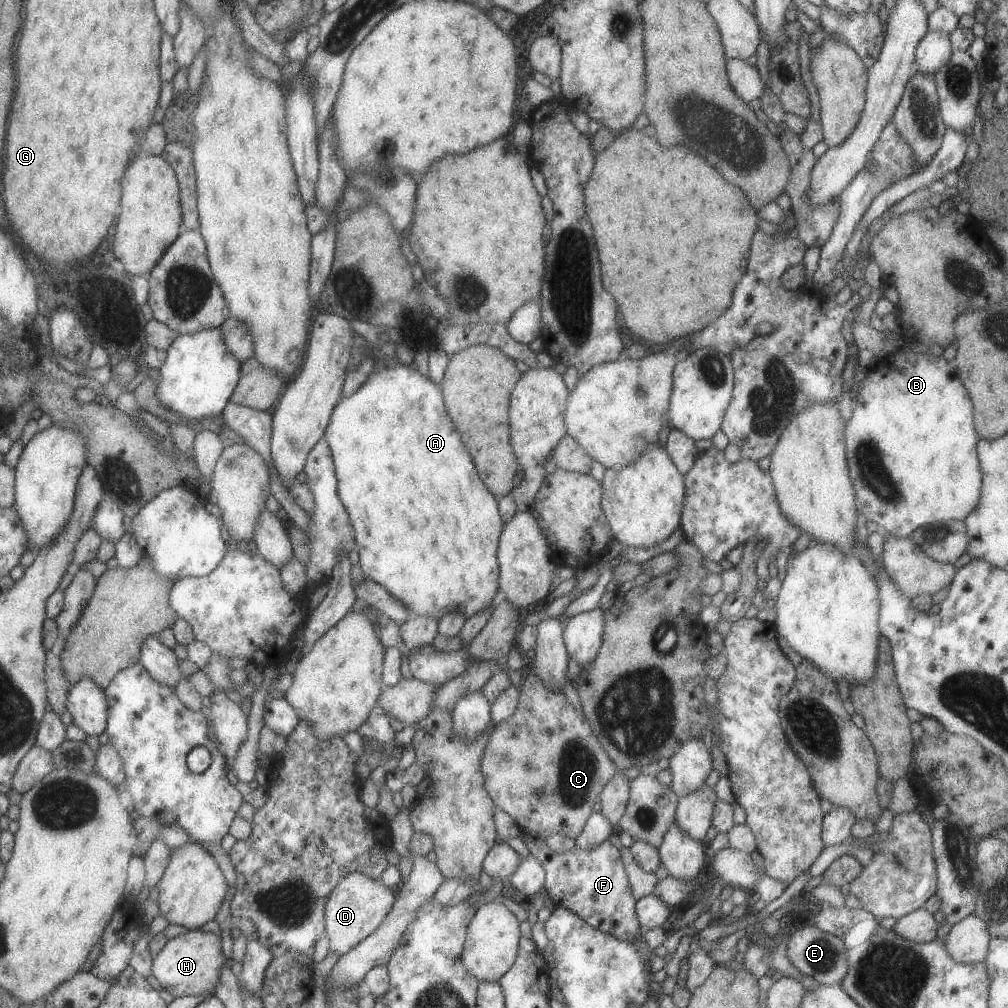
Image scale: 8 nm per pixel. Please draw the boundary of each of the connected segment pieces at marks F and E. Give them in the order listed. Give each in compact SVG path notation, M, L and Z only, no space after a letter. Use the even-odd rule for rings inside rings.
M523 833L521 836L523 843L531 850L531 855L543 866L544 869L544 888L549 899L554 906L561 906L565 910L575 914L580 920L599 930L601 933L615 936L619 940L629 940L635 942L637 938L642 938L639 932L639 924L635 916L635 900L630 890L627 876L619 850L613 846L608 840L601 842L591 850L580 850L575 845L567 852L552 852L542 839L533 838L529 834Z
M807 923L786 939L785 954L787 954L789 962L799 970L800 974L813 978L820 985L839 984L839 982L843 981L843 978L846 978L847 960L845 960L845 948L843 948L843 942L837 936L825 934L819 928Z

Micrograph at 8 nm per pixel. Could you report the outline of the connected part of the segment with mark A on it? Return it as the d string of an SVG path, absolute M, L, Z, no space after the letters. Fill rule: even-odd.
M395 364L391 368L385 366L383 370L378 372L369 372L363 385L353 394L341 398L340 402L333 408L322 439L329 446L332 455L337 480L337 495L341 504L345 506L345 511L353 528L356 551L359 555L358 564L363 575L368 580L379 584L393 598L397 598L409 610L411 617L431 616L437 621L447 612L459 612L467 619L471 618L473 614L489 608L495 594L499 593L497 590L499 572L496 553L504 524L501 522L496 506L497 498L489 493L489 490L479 479L469 452L463 448L463 444L461 444L461 440L453 428L453 422L449 420L449 416L445 412L440 386L435 385L435 382L432 382L428 375L421 375L417 368L411 365Z

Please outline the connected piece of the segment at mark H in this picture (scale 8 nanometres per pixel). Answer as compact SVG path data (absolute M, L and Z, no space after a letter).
M192 929L174 938L168 938L155 957L146 960L151 965L150 976L153 976L173 999L213 995L215 984L219 980L219 970L225 965L220 938L201 929Z

